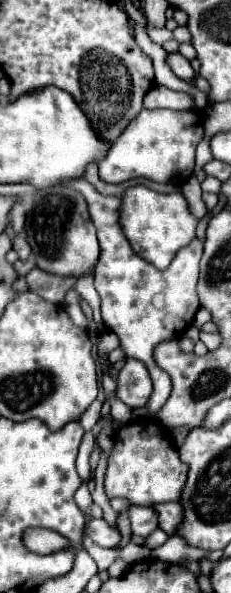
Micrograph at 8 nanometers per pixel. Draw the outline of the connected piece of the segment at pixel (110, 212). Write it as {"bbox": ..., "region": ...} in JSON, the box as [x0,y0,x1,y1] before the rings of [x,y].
{"bbox":[60,177,204,415],"region":[[[84,177],[64,179],[60,185],[82,193],[88,203],[88,211],[96,225],[96,233],[100,241],[100,259],[96,263],[94,287],[102,301],[102,321],[112,333],[118,335],[120,347],[124,349],[126,357],[138,359],[146,365],[154,383],[154,391],[148,401],[148,411],[154,415],[166,403],[172,390],[172,382],[168,373],[156,365],[152,353],[158,343],[178,339],[182,331],[186,331],[188,325],[192,325],[194,321],[194,315],[200,307],[196,295],[196,281],[198,281],[198,263],[202,257],[204,243],[200,239],[194,239],[190,245],[182,247],[176,253],[168,269],[160,271],[152,263],[142,261],[142,257],[132,251],[128,239],[124,237],[118,217],[120,215],[118,197],[100,195]]]}

